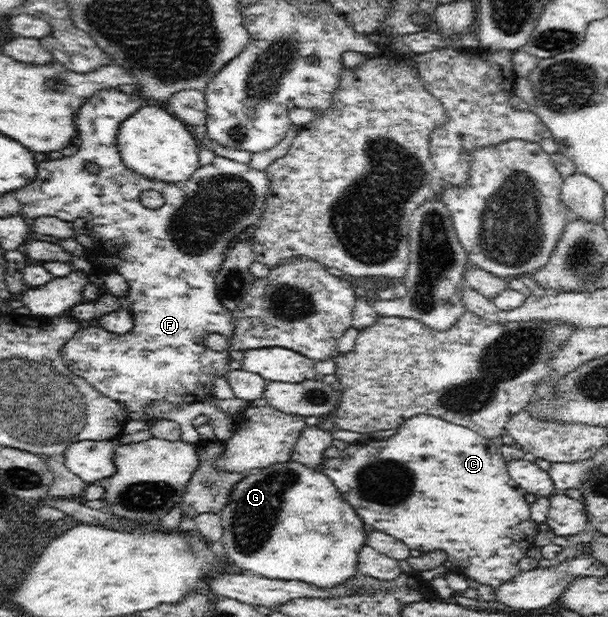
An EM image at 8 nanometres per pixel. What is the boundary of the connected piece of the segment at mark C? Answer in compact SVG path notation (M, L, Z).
M429 414L415 415L413 419L404 421L397 428L397 433L388 439L367 439L365 441L351 443L339 452L338 457L324 458L319 469L333 480L333 484L335 484L343 499L347 500L351 504L351 507L355 508L355 512L357 512L357 515L359 515L365 524L367 523L374 530L385 532L387 535L395 537L395 539L401 539L411 549L419 549L423 553L435 551L435 549L443 549L447 553L447 559L451 561L454 571L466 576L470 581L474 580L482 585L491 585L492 588L497 589L503 586L503 583L509 582L516 575L519 575L519 561L523 557L527 557L528 549L535 546L535 536L540 530L538 523L533 521L531 517L531 504L525 500L526 491L519 487L516 481L511 479L510 473L507 473L507 461L503 457L503 454L501 454L500 446L496 446L489 440L471 428L456 423L449 423L446 419L439 418L439 416Z

